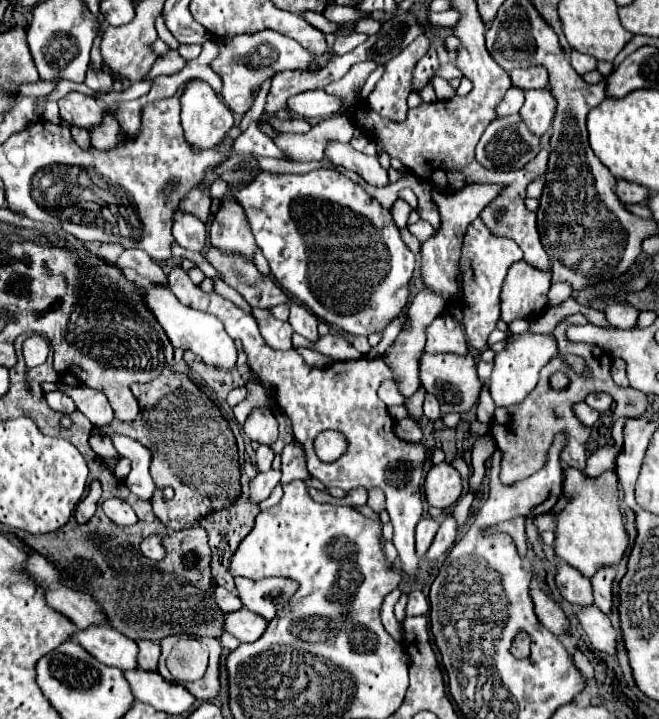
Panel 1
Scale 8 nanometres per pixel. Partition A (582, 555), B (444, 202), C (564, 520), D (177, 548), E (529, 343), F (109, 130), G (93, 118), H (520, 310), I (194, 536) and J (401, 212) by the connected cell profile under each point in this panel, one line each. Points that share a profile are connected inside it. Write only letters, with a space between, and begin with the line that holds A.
A C
B
D I
E
F
G
H
J

